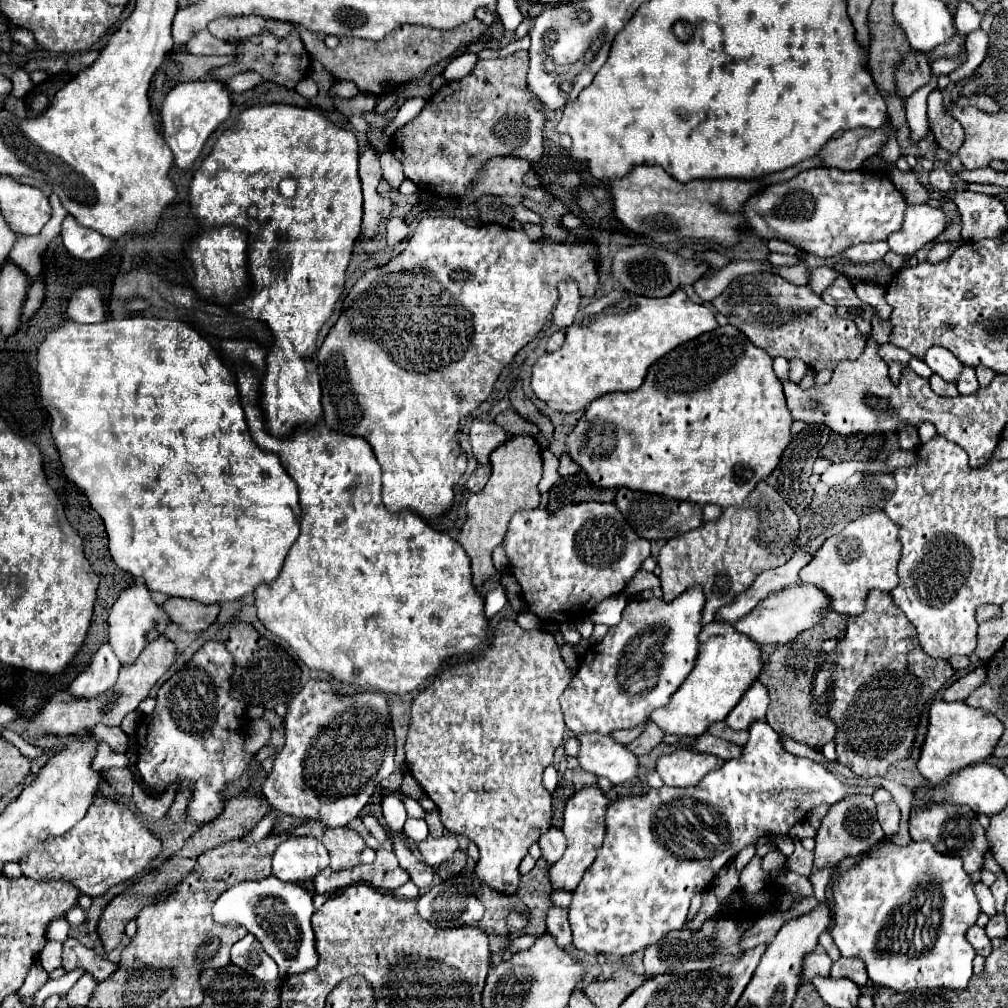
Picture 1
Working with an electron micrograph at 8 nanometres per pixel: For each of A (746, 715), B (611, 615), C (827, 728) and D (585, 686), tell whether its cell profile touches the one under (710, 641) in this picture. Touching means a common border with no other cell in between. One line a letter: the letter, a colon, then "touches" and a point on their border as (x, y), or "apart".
A: touches (740, 698)
B: apart
C: touches (759, 671)
D: touches (685, 677)

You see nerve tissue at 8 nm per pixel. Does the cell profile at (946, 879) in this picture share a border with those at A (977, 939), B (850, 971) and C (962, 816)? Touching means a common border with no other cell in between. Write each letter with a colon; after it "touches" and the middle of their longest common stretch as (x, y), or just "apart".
A: touches (969, 941)
B: touches (862, 961)
C: touches (943, 853)

